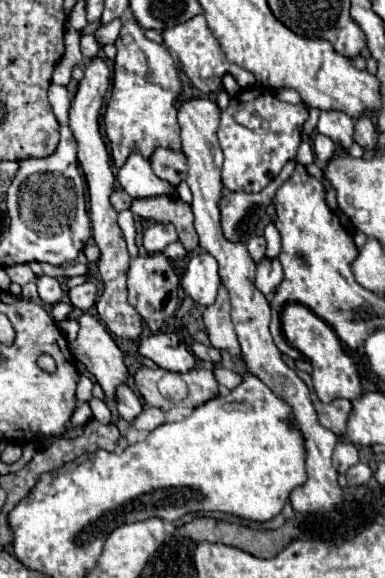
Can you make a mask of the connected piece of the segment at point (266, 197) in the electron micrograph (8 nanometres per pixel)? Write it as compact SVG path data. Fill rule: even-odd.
M287 162L277 178L271 180L267 188L257 194L249 192L225 192L219 202L221 212L221 228L223 236L229 242L247 242L253 232L257 220L265 214L265 208L271 204L277 188L293 174L295 162Z

